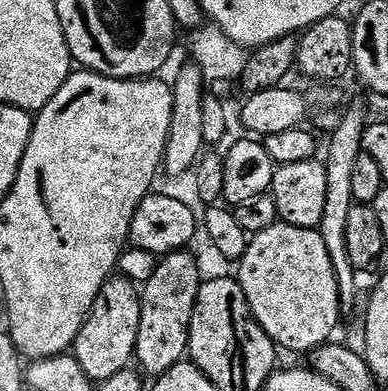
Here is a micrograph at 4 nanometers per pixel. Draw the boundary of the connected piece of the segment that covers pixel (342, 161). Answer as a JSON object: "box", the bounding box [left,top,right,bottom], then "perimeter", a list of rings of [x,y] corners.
{"box":[318,108,367,314],"perimeter":[[[349,108],[337,121],[337,127],[332,129],[329,140],[329,157],[324,157],[323,163],[327,170],[327,203],[323,208],[323,221],[320,222],[318,232],[326,243],[327,252],[331,255],[332,265],[335,266],[336,280],[339,282],[340,304],[342,313],[349,314],[357,304],[357,279],[359,274],[351,266],[351,258],[347,253],[347,219],[354,206],[353,195],[351,194],[351,177],[354,173],[355,158],[362,154],[363,138],[367,119],[361,108]]]}

